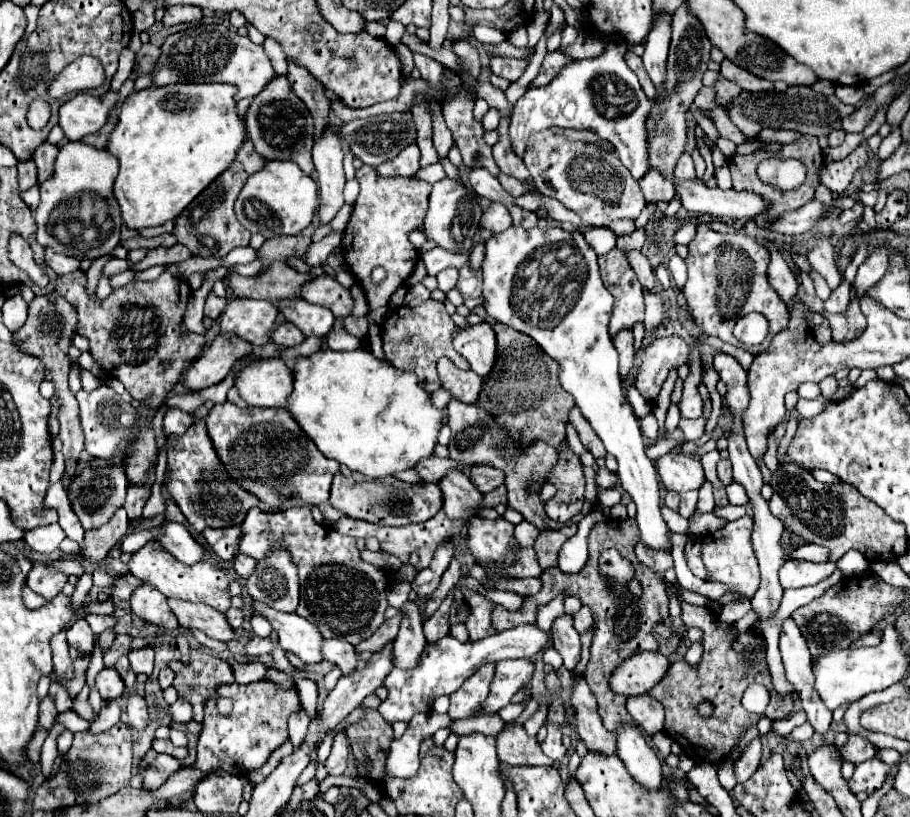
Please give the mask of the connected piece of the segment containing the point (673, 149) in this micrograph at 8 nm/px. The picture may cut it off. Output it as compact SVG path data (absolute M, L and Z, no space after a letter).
M683 3L675 15L673 15L673 37L671 37L671 49L669 49L669 61L667 61L667 99L663 103L655 103L651 109L651 119L647 121L647 131L651 135L651 167L657 171L663 171L667 179L673 179L673 167L679 159L679 155L685 151L685 113L689 111L697 91L703 87L701 79L707 71L709 51L711 43L705 35L705 29L701 21L691 15L689 5Z

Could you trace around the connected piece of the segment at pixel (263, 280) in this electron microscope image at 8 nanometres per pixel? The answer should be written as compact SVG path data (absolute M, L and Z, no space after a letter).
M273 263L263 275L259 277L241 277L237 273L229 273L227 285L237 297L251 297L251 299L265 299L273 305L279 301L293 301L301 299L303 283L313 281L313 273L299 273L285 263Z

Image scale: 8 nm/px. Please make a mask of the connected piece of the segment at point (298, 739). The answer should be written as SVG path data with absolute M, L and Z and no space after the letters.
M301 709L289 717L289 739L295 747L299 747L299 743L303 743L303 735L307 733L307 727L309 727L309 715L305 709Z

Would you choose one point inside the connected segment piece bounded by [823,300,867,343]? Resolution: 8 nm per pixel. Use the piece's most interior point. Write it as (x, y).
(849, 325)

